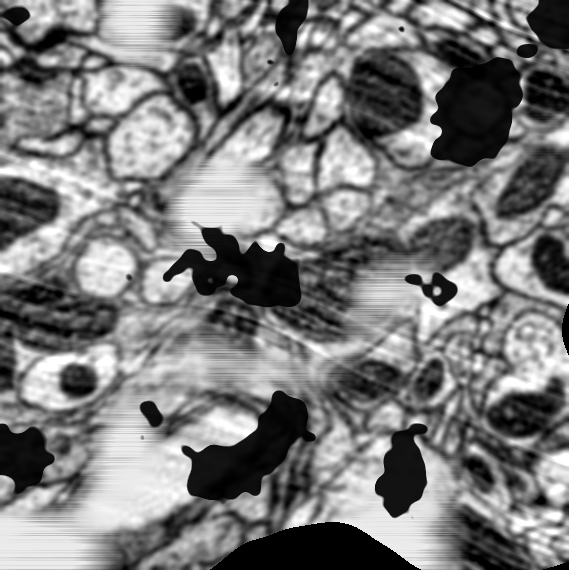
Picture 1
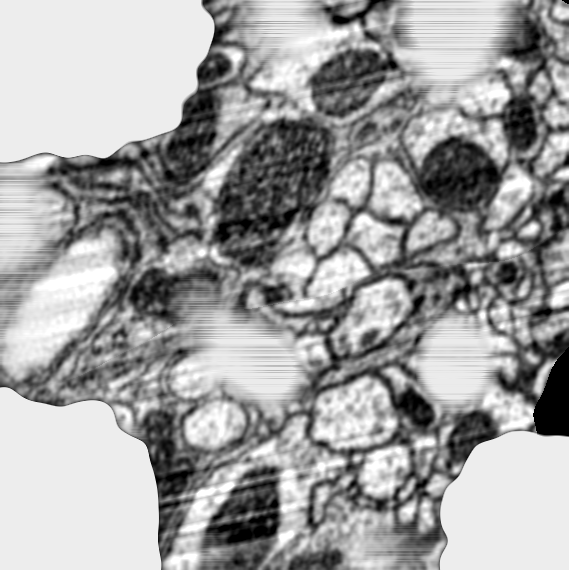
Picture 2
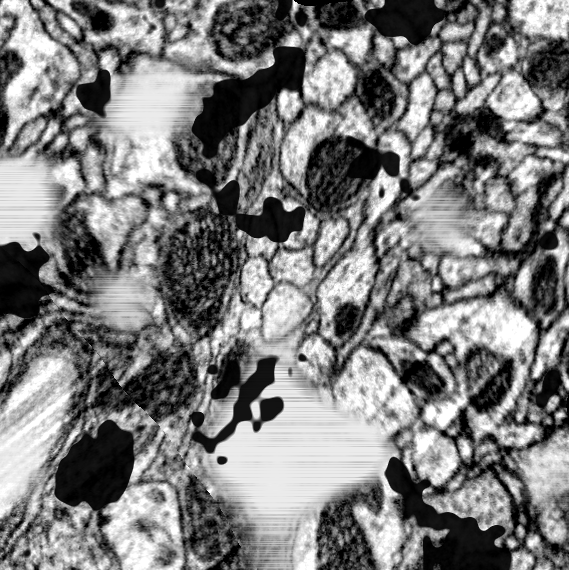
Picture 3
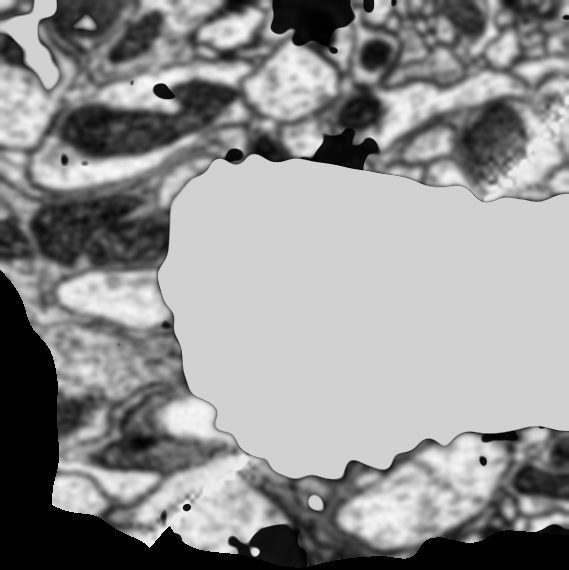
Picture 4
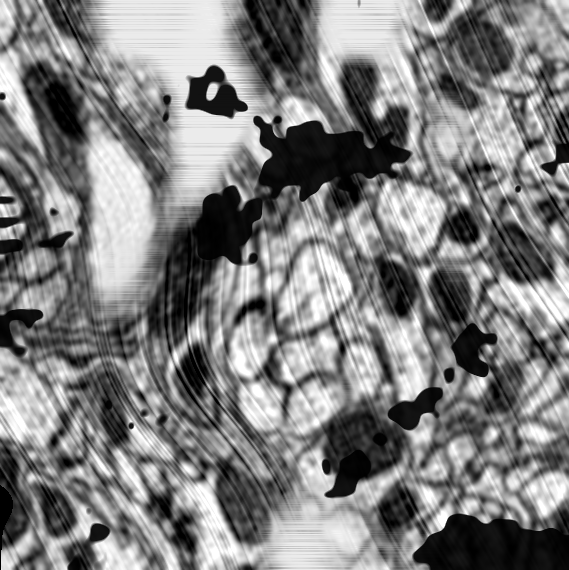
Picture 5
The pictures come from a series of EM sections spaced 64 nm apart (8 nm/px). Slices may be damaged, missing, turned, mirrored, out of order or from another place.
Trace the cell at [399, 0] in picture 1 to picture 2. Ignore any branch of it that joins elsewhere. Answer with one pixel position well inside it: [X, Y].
[567, 171]

